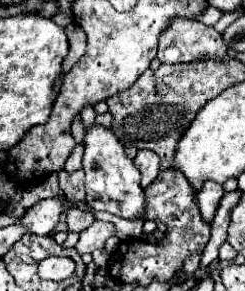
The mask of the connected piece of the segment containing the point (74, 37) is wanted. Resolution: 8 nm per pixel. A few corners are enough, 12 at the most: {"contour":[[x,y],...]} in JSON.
{"contour":[[73,23],[65,31],[69,55],[67,73],[85,53],[85,33]]}

